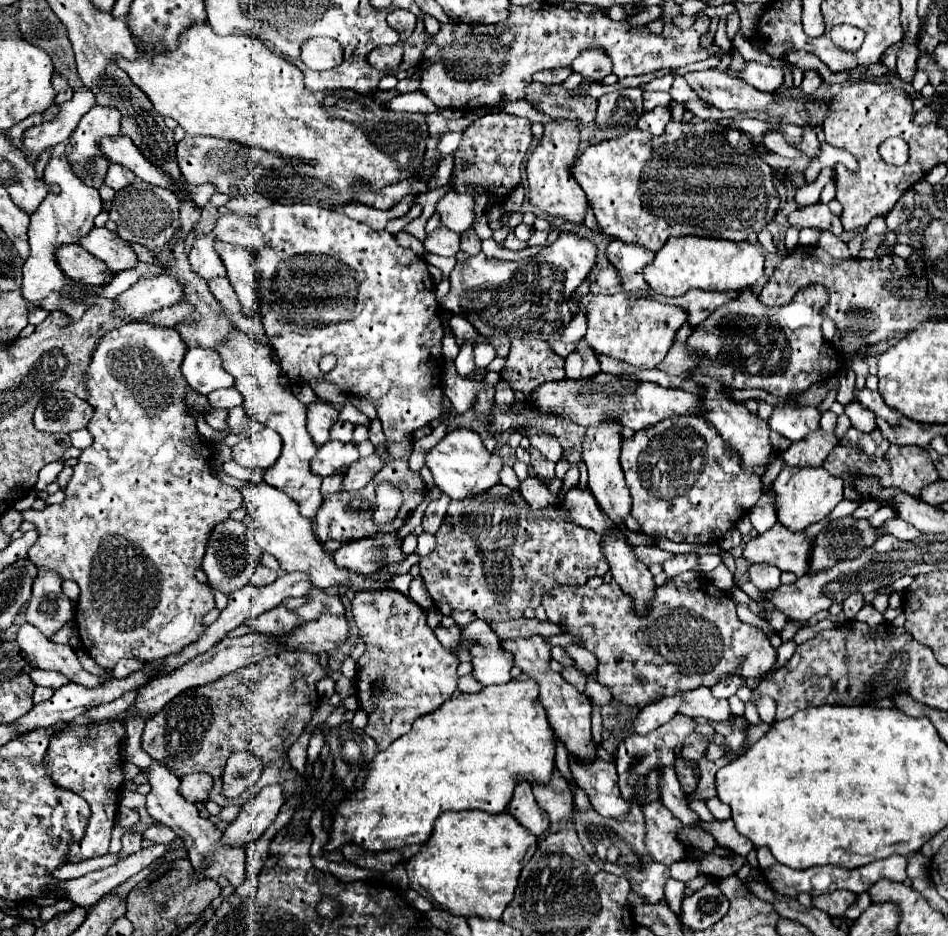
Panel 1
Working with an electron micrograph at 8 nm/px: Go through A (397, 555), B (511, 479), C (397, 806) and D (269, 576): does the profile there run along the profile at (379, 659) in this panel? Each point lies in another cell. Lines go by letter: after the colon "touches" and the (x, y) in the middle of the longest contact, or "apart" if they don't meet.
A: apart
B: apart
C: touches (412, 725)
D: apart

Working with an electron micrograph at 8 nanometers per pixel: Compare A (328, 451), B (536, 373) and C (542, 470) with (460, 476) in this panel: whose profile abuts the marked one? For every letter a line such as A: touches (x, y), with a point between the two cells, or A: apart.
A: apart
B: apart
C: apart

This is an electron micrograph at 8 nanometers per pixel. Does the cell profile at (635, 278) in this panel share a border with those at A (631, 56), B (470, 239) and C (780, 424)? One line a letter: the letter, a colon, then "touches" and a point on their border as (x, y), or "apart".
A: apart
B: apart
C: apart

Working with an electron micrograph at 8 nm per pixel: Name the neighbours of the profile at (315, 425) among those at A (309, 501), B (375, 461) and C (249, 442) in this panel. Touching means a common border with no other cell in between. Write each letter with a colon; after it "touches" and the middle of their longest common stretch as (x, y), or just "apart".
A: touches (308, 429)
B: apart
C: apart

